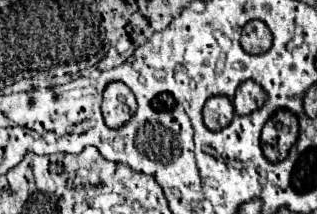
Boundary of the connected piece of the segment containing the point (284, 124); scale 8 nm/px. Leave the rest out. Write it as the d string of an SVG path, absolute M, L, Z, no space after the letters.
M276 110L262 128L262 152L270 162L280 162L298 138L298 118L290 110Z

